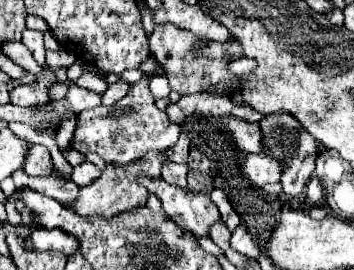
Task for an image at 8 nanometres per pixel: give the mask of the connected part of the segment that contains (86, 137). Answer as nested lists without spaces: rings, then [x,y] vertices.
[[[155,72],[143,74],[143,78],[135,82],[127,96],[113,108],[97,106],[81,112],[75,128],[75,150],[81,154],[95,152],[105,160],[105,164],[111,166],[125,166],[143,158],[147,150],[165,150],[173,146],[181,134],[181,126],[173,124],[169,116],[155,106],[155,98],[149,90],[151,76],[155,76]]]

